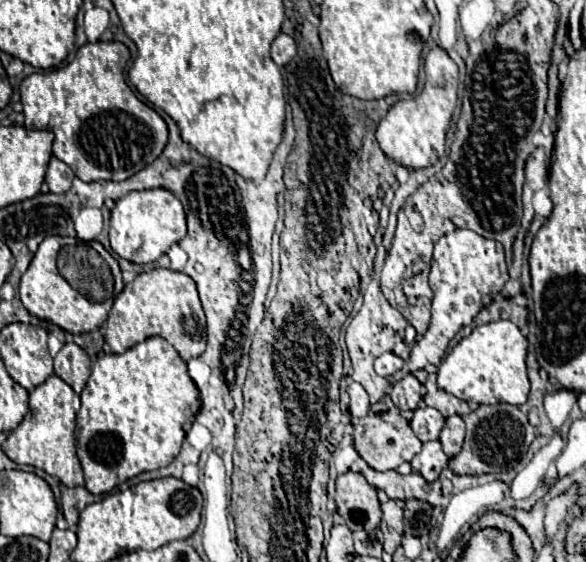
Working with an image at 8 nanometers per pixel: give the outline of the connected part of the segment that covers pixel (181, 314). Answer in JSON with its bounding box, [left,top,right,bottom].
[105,267,205,361]

